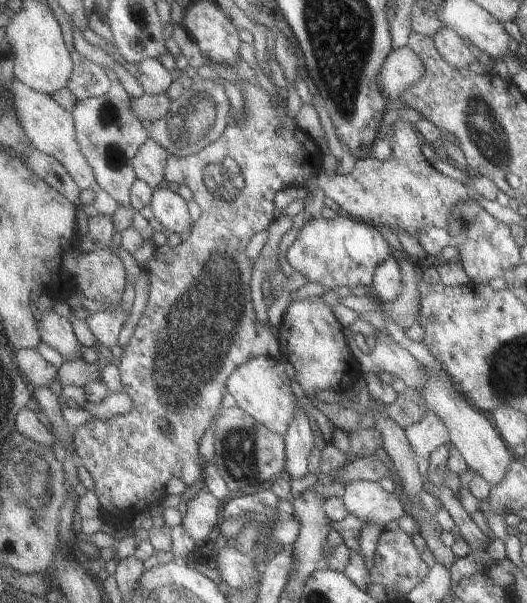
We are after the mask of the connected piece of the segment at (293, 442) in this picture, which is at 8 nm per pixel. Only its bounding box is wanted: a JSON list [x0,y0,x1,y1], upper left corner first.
[285,407,315,485]

